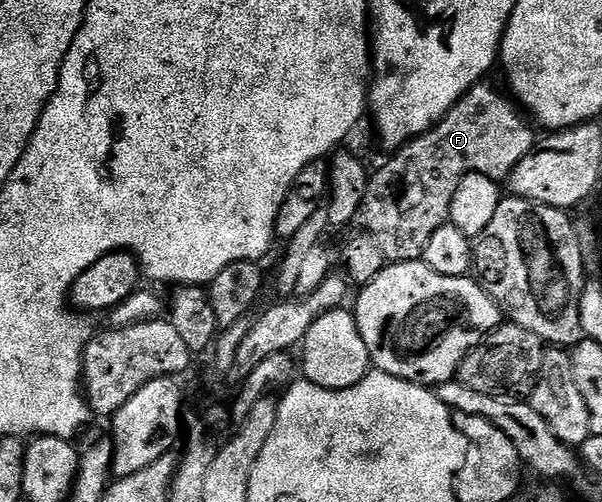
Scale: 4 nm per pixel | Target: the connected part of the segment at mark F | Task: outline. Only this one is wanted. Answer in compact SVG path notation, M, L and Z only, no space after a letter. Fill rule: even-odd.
M486 80L477 82L431 130L424 132L419 138L414 138L411 142L406 143L397 153L390 156L390 159L378 171L375 169L371 173L368 192L364 192L364 204L360 204L360 212L358 213L356 222L357 225L362 225L359 227L365 233L374 237L376 244L380 248L380 252L384 252L387 263L417 262L421 259L424 248L428 248L428 240L432 240L432 232L436 232L436 228L447 225L451 221L456 188L464 176L468 176L469 174L483 174L495 180L509 179L511 172L514 171L514 163L524 160L524 156L528 156L528 152L534 149L536 137L534 138L535 127L532 125L531 119L519 109L513 97L507 96L505 93L502 95L500 91L493 90L488 83L489 81Z

